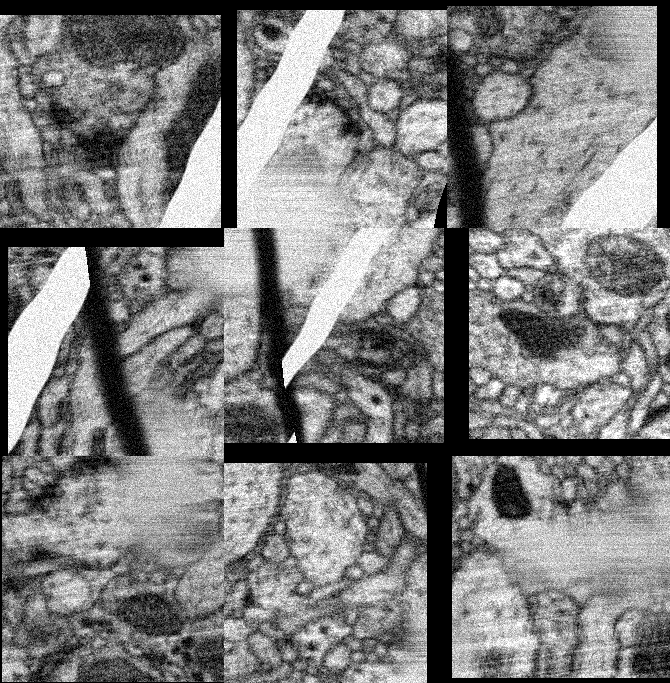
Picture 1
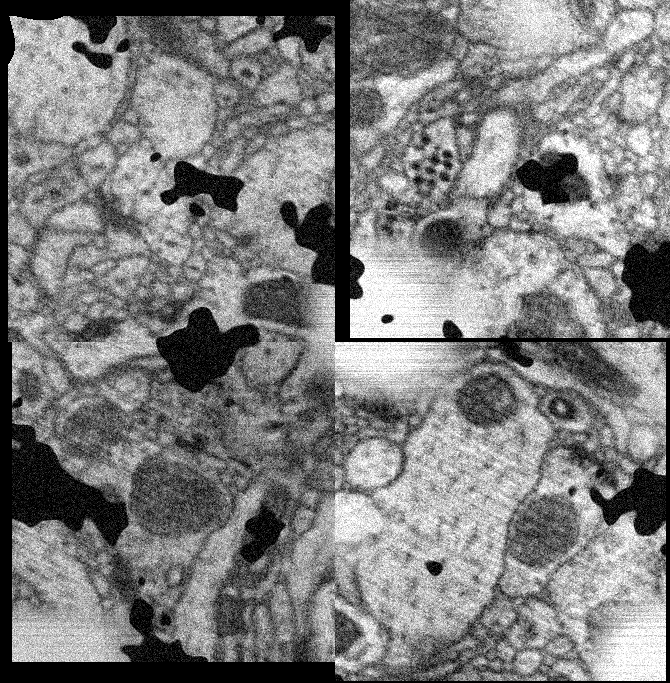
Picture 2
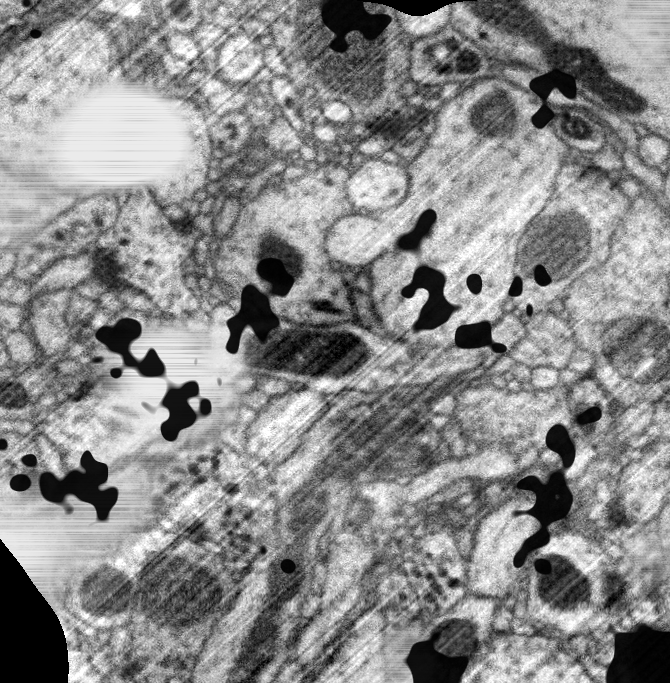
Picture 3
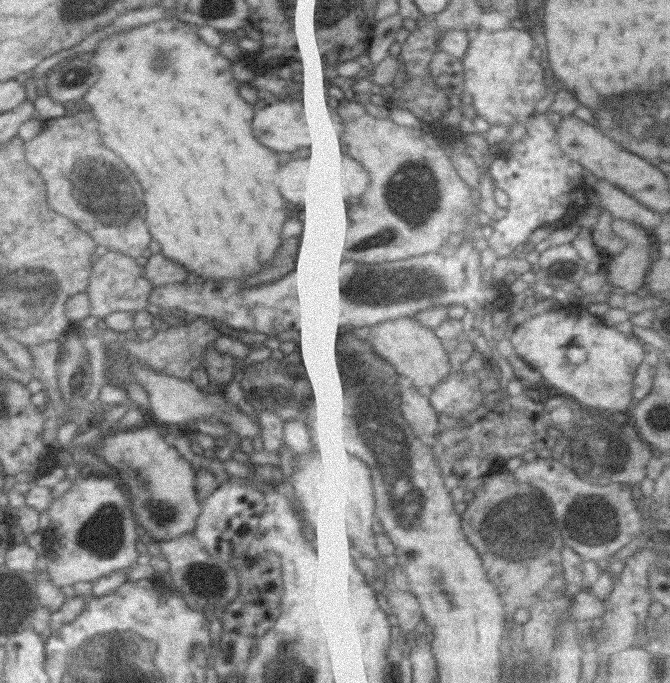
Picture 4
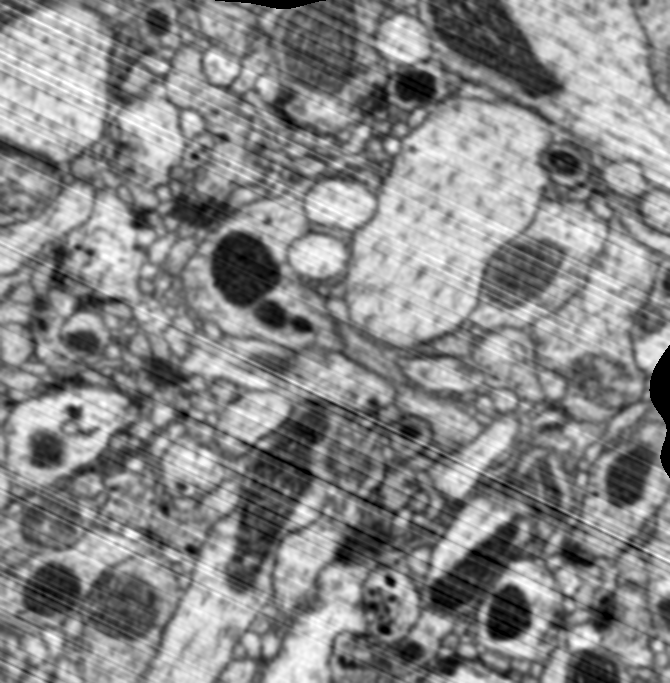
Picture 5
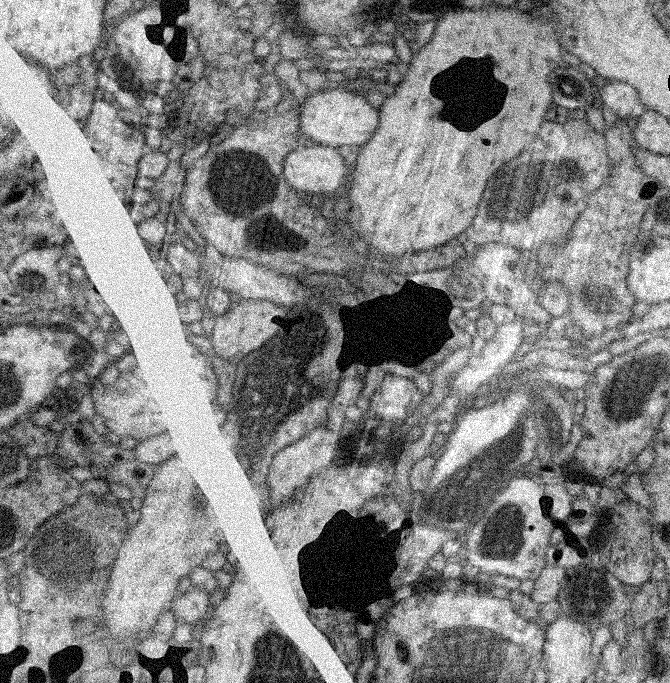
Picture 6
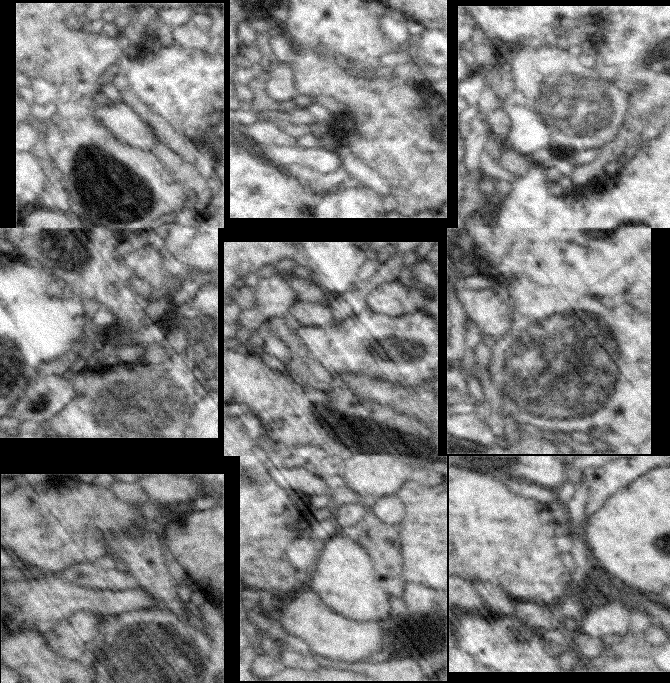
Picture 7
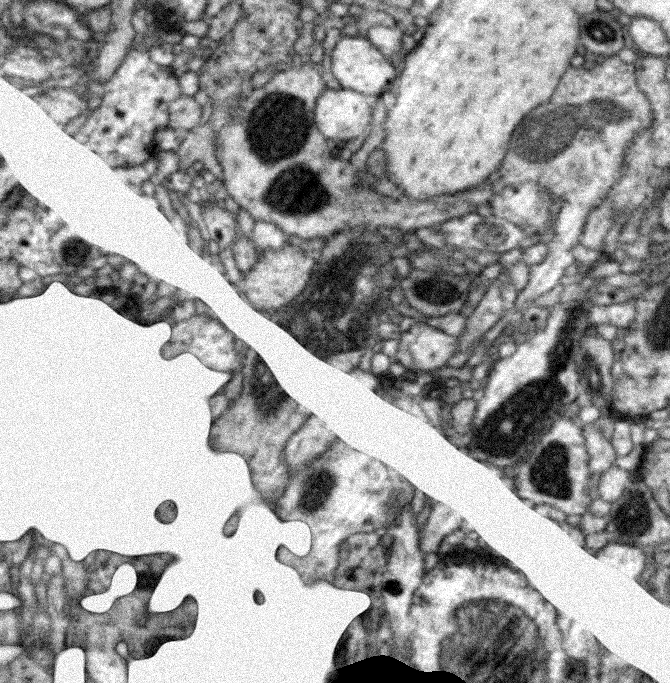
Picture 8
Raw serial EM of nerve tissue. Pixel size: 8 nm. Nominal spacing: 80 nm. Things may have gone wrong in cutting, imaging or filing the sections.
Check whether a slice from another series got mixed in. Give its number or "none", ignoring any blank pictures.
7

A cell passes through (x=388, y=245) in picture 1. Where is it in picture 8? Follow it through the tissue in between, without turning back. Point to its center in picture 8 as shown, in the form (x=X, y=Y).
(x=511, y=21)

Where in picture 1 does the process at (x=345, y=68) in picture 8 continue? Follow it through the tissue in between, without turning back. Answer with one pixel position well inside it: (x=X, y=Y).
(x=499, y=97)

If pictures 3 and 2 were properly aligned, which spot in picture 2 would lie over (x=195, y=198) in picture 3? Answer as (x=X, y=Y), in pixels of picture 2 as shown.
(x=198, y=148)

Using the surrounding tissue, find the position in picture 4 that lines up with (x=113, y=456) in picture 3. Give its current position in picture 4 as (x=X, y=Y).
(x=578, y=386)

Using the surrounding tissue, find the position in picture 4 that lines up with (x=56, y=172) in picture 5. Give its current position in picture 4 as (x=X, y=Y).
(x=594, y=102)

